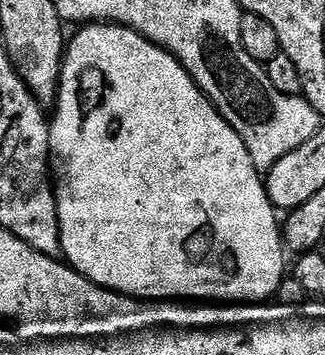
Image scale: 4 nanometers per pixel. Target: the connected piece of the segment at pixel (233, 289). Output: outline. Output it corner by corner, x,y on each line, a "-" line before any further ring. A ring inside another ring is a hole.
85,24
78,30
81,31
74,38
72,35
65,47
65,59
61,62
61,83
57,89
55,109
52,111
54,114
51,114
49,123
49,161
51,163
51,174
55,179
57,215
59,216
59,228
61,229
61,254
64,261
80,272
87,280
103,287
104,290
114,290
115,293
125,294
129,298
142,300
212,300
217,304
261,304
272,299
277,293
279,284
287,276
287,266
285,270
287,247
283,241
283,230
279,225
278,211
274,210
273,205
269,203
262,175
255,168
255,164
247,152
247,144
243,144
239,132
235,132
235,128
231,128
231,124
227,124
227,120
223,120
223,116
213,107
213,103
209,101
208,96
199,89
192,76
173,59
173,55
156,46
154,42
147,41
145,37
136,34
131,28
116,24

